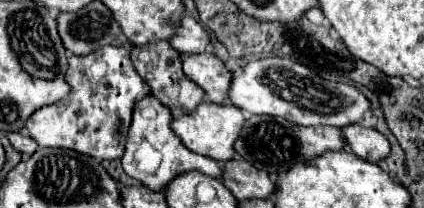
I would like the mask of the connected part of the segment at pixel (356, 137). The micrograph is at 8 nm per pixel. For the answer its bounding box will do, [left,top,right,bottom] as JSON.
[342,125,390,163]

